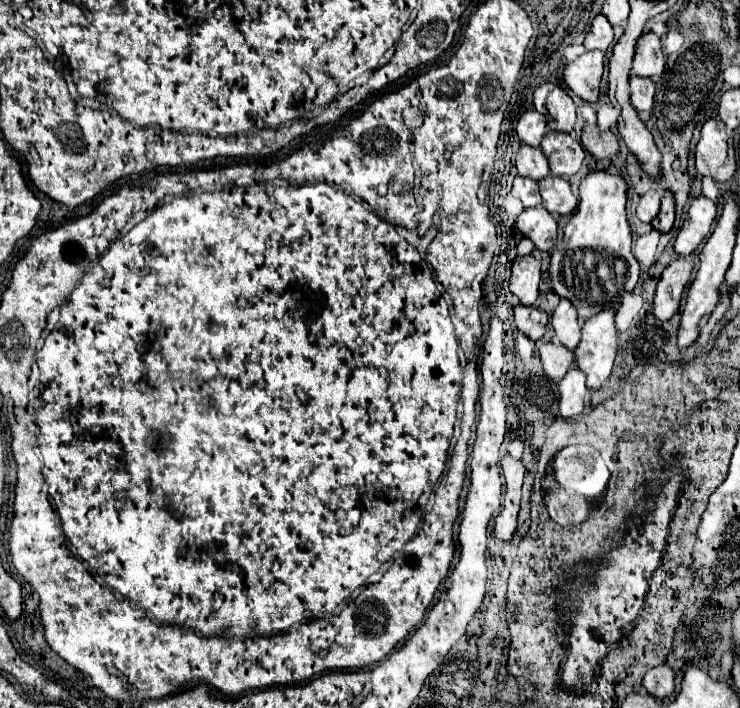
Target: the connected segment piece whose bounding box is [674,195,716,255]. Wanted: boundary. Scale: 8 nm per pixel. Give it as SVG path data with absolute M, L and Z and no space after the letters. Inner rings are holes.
M704 195L696 197L690 203L688 215L682 223L682 229L678 231L678 237L674 241L674 249L678 255L690 255L698 249L700 241L710 233L710 227L716 217L716 205L714 201L706 199Z

